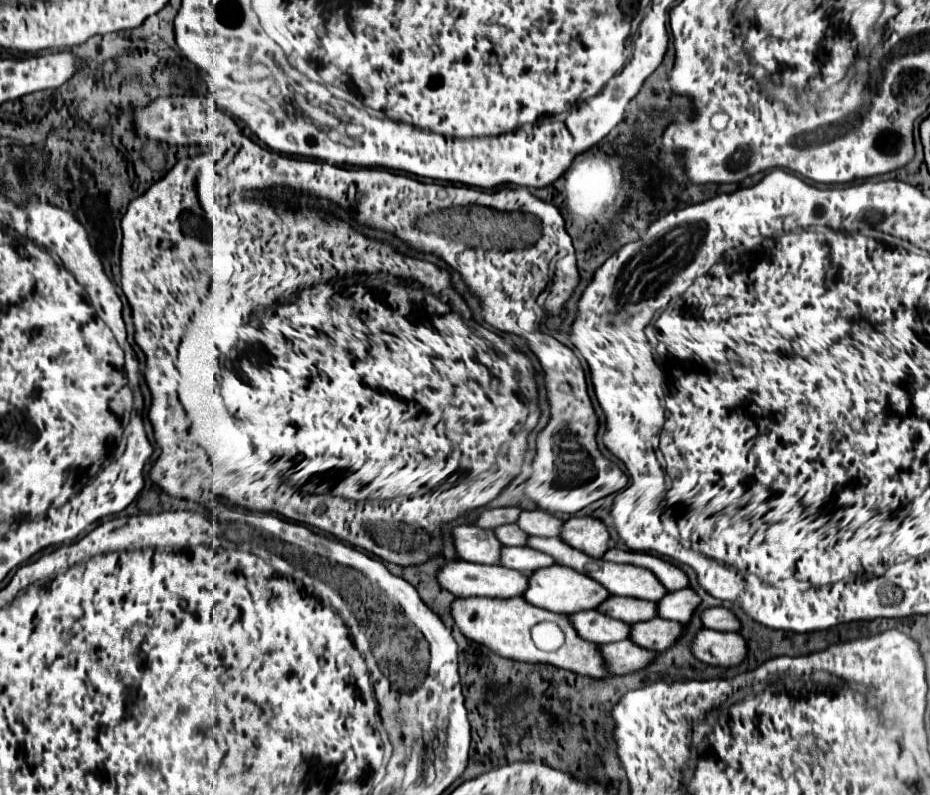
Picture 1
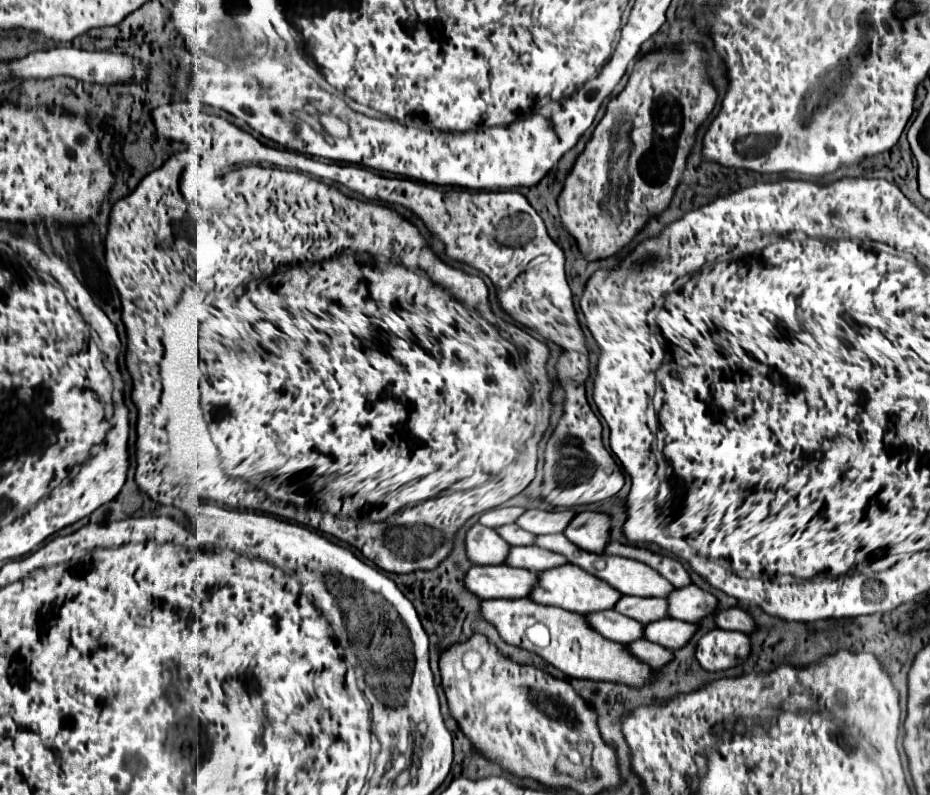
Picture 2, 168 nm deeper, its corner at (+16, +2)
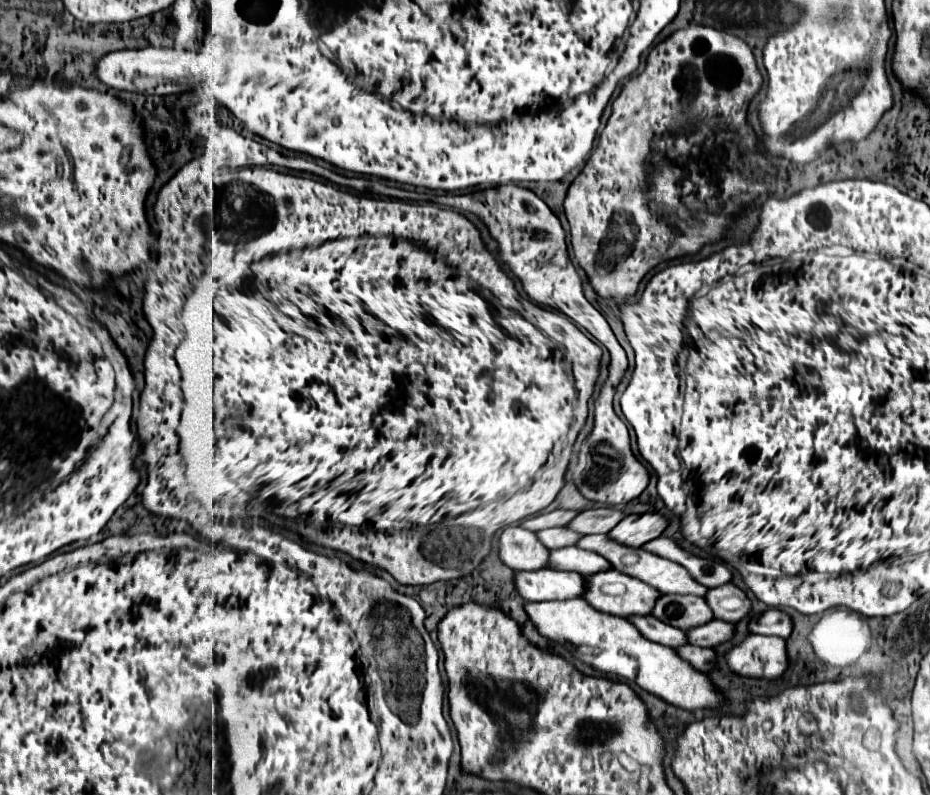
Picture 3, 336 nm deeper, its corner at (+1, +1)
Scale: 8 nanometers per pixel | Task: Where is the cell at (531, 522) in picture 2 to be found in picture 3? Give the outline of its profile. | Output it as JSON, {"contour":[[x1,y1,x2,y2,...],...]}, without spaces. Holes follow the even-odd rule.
{"contour":[[591,508,579,512,579,516,569,524,571,530,581,534,607,534,613,530,625,514,615,508]]}

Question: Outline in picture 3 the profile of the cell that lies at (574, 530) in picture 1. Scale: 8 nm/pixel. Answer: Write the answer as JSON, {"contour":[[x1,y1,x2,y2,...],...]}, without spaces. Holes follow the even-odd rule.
{"contour":[[657,512,641,516,629,514,609,532,609,538,631,548,641,548,643,544,659,538,665,532,667,524,667,518]]}

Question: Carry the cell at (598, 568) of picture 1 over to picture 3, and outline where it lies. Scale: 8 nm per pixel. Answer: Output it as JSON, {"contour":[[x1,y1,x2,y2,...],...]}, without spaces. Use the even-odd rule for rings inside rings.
{"contour":[[593,534,593,536,585,536,579,540,577,544,579,548,585,548,585,550,593,550,597,554,601,554,603,558,607,558,615,570,623,572,623,574,629,574,633,578,639,578,641,582,647,582,649,586,661,590,661,594,695,594,695,596,705,596,707,594,707,588,699,582,693,580,693,576,683,568,679,566,677,562,671,562,667,558,661,558,657,554,651,554,643,548,629,548,629,546,623,546,615,540,611,540,609,536,603,536,603,534]]}

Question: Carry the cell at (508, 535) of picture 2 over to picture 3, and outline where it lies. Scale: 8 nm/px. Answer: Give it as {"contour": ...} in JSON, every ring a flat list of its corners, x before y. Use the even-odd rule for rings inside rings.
{"contour":[[547,528,547,530,541,530,537,532,539,540,549,548,549,550,555,550,555,548,565,548,565,546,575,546,583,534,579,532,573,532,569,528]]}

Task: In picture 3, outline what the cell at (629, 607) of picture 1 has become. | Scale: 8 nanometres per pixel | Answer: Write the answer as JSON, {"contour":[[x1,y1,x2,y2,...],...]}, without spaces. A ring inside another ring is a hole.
{"contour":[[679,594,661,596,655,604,653,616,681,630,691,630,713,620,713,612,705,598]]}

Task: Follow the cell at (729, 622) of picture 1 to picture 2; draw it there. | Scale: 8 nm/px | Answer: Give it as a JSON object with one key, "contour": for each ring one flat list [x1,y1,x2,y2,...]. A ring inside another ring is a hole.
{"contour":[[728,607,722,611,714,613,714,623,720,629,728,629,728,631,744,631,750,633,754,629,754,621,752,617,740,609,740,607]]}

